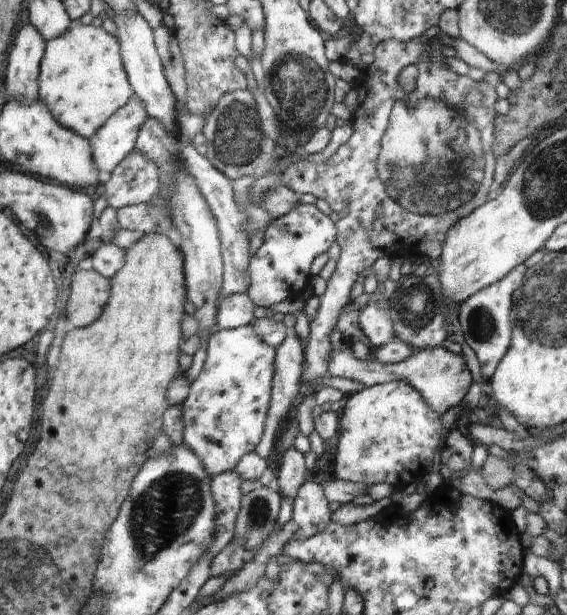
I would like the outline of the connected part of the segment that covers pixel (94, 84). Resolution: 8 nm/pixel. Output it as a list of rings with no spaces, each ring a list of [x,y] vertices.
[[[81,25],[46,43],[38,97],[62,126],[90,138],[135,95],[120,52],[120,40],[103,28]]]

